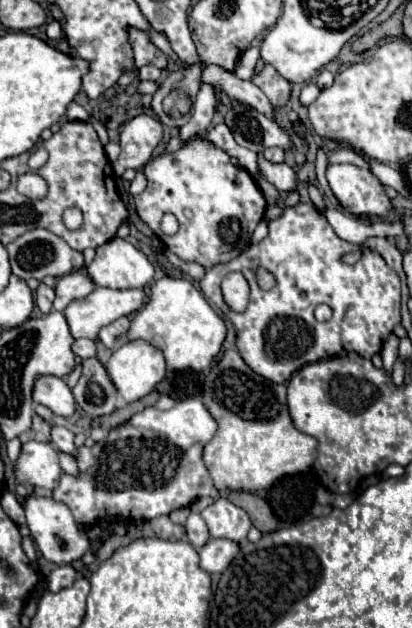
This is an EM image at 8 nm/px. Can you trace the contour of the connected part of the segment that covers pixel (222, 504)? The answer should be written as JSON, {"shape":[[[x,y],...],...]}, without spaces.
{"shape":[[[218,498],[212,506],[202,510],[202,518],[208,526],[210,538],[226,538],[232,542],[246,540],[252,526],[248,514],[226,498]]]}

